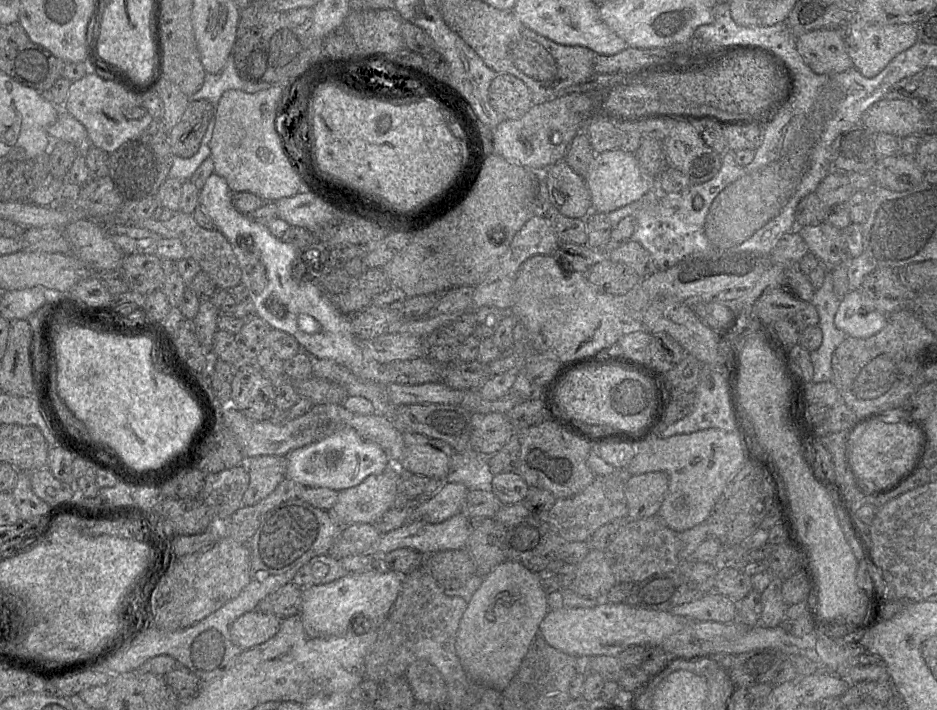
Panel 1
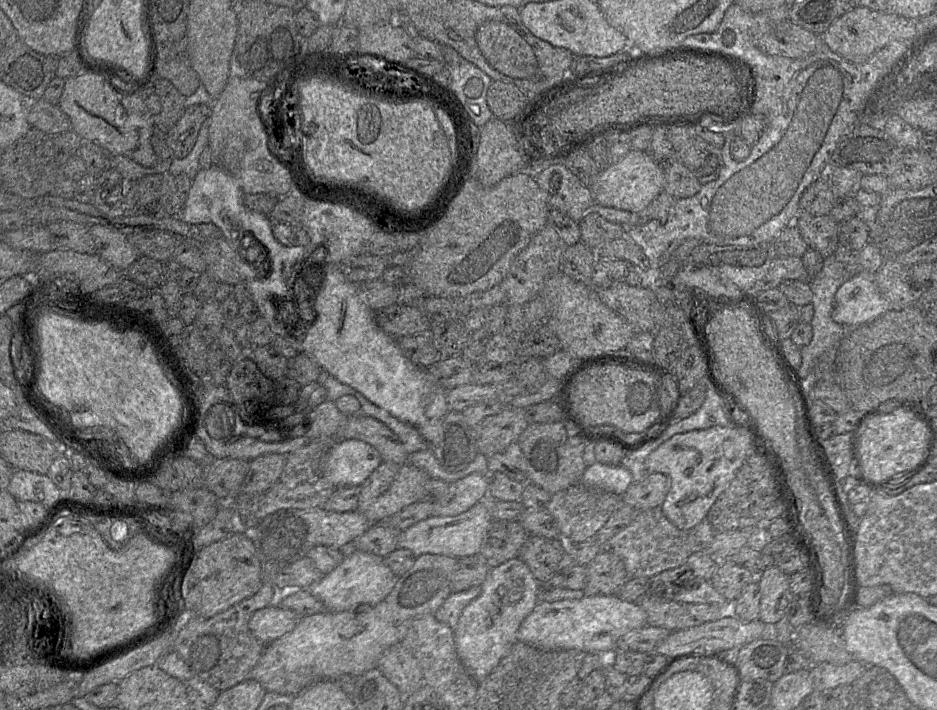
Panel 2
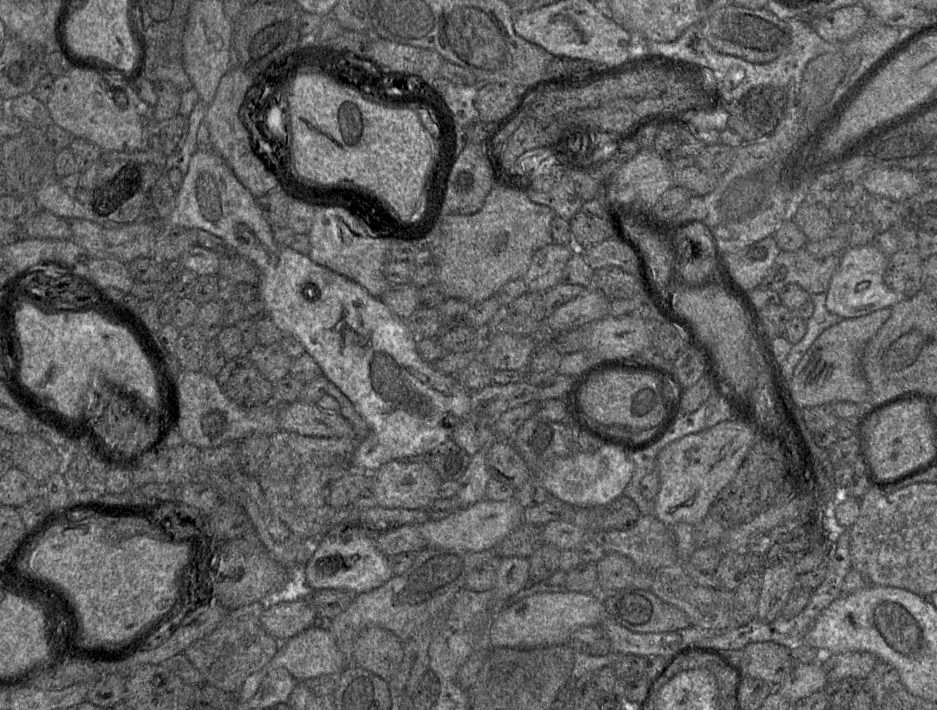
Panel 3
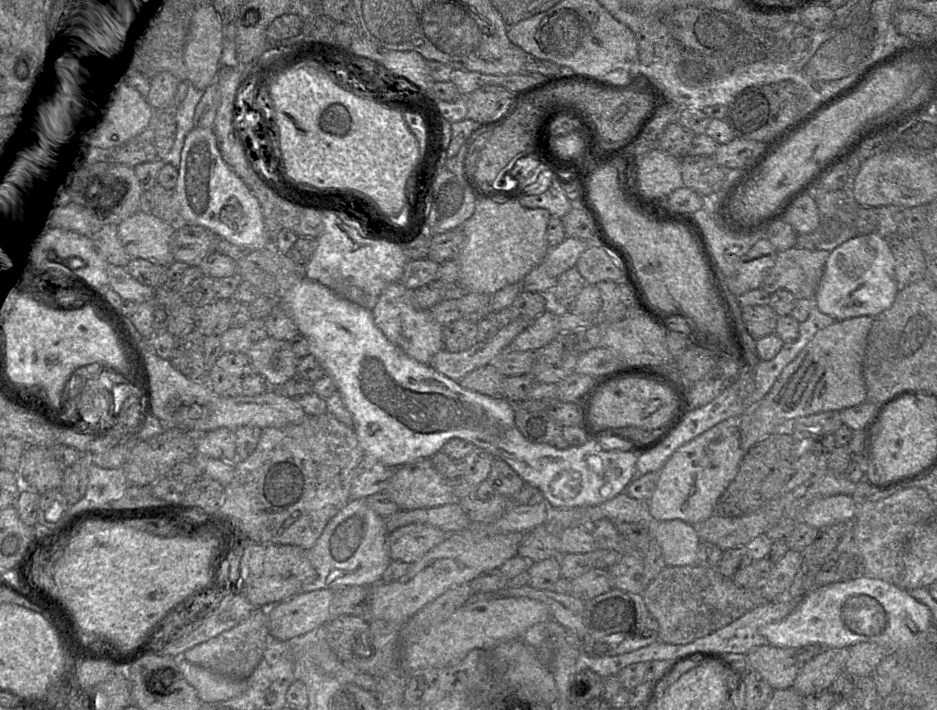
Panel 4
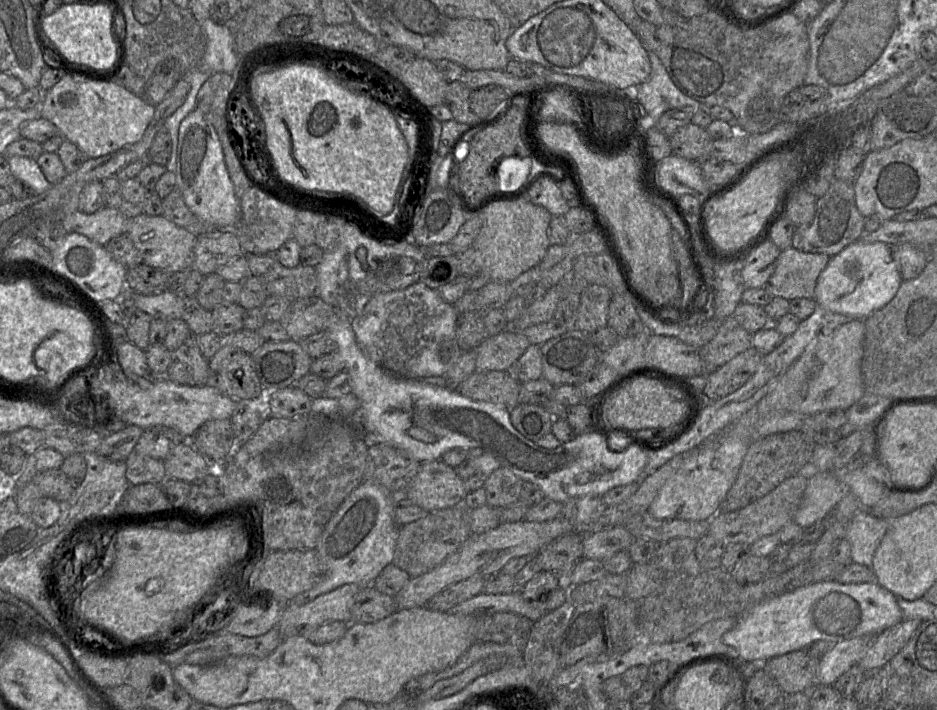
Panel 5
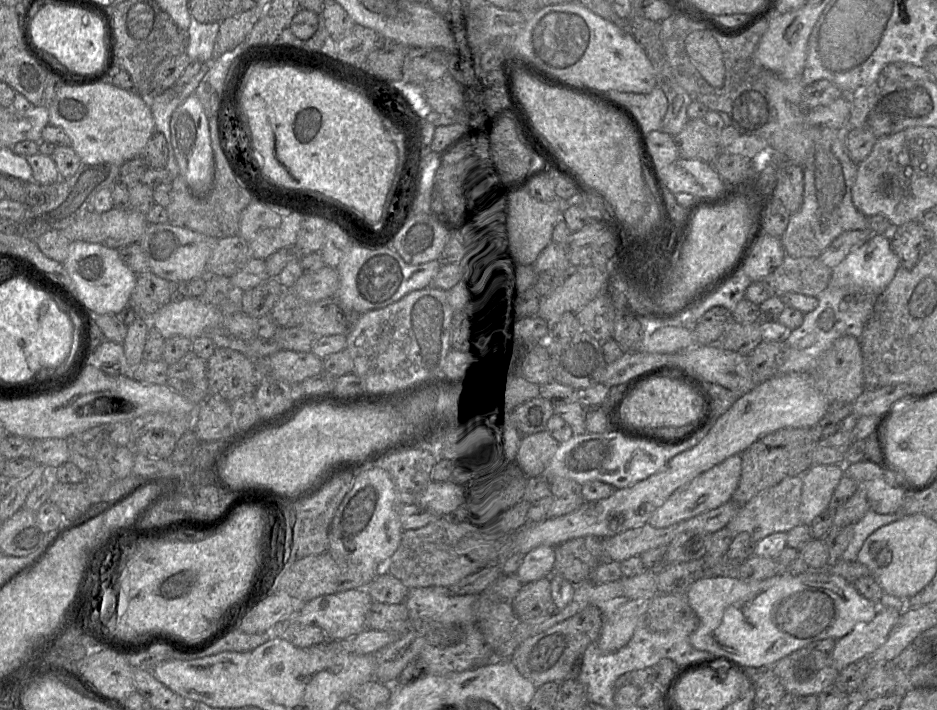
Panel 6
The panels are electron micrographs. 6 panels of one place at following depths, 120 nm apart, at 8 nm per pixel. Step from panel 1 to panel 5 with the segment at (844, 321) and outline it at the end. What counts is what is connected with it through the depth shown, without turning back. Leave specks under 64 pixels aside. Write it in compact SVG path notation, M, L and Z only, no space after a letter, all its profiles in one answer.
M857 240L831 257L818 278L814 300L817 305L834 313L865 319L894 298L902 281L888 244Z

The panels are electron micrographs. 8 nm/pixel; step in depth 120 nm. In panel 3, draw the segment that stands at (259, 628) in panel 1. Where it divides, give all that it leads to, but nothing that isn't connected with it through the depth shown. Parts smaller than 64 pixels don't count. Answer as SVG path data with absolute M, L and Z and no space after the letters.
M299 599L266 608L260 623L269 635L279 642L286 642L320 622L317 622L317 613L309 600Z

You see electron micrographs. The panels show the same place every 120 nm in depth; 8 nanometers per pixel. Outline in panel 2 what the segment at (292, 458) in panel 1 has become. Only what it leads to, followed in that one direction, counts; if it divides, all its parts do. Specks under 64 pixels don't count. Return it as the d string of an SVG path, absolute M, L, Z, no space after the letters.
M338 440L322 461L321 476L338 487L361 486L383 462L370 444L357 440Z

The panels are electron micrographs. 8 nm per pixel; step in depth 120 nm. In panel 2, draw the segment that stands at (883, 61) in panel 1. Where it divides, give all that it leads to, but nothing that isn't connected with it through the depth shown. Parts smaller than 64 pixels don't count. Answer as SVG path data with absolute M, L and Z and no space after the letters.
M857 6L836 19L821 36L833 52L840 54L847 61L861 63L892 41L909 40L910 43L918 40L920 32L917 32L916 20L892 12Z

